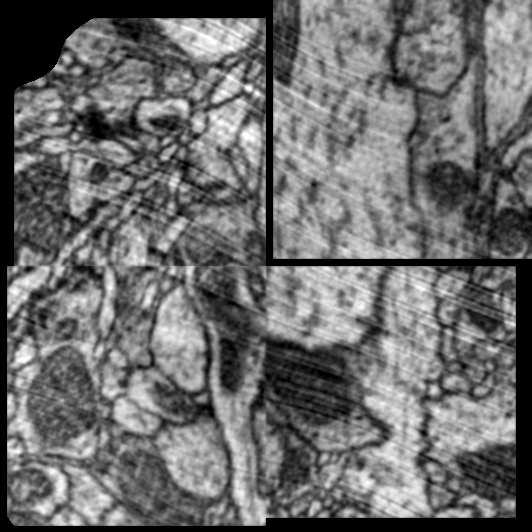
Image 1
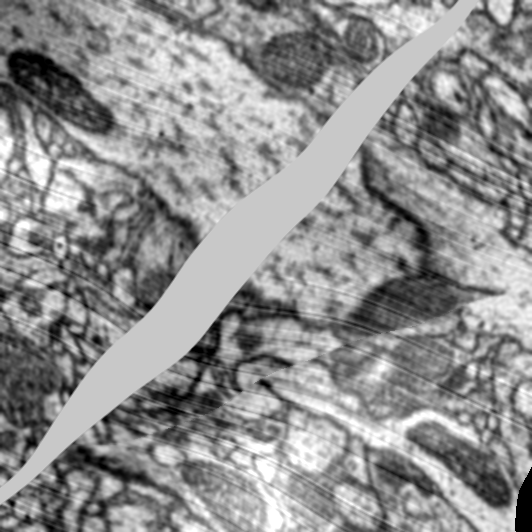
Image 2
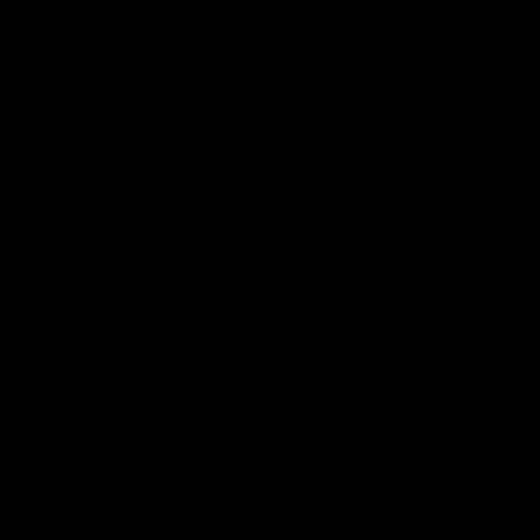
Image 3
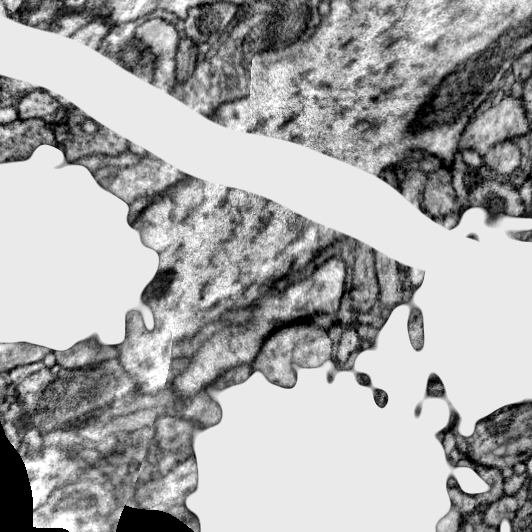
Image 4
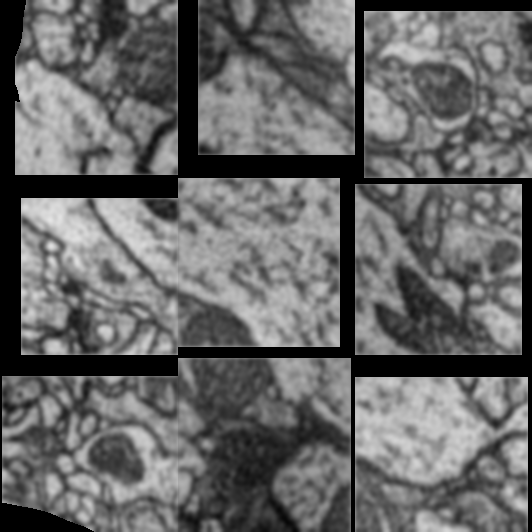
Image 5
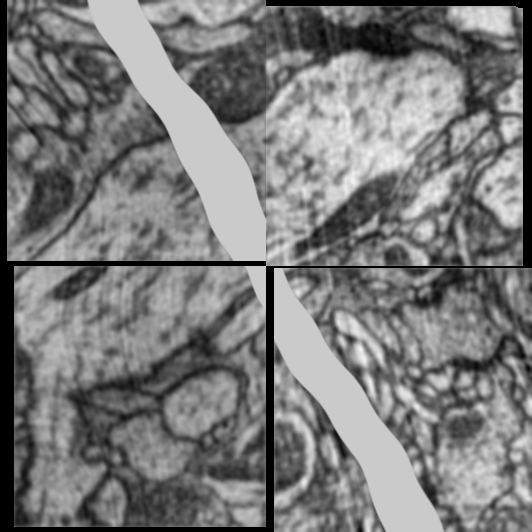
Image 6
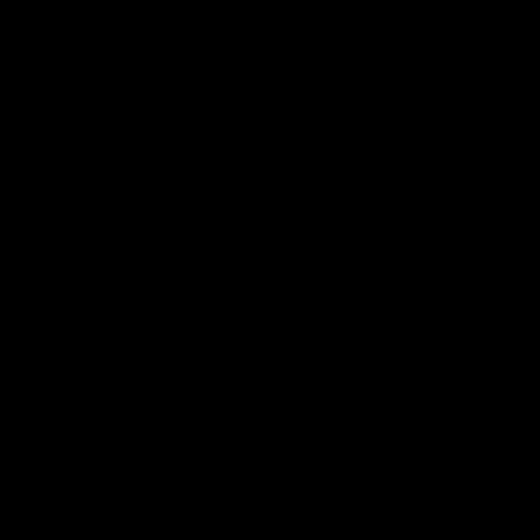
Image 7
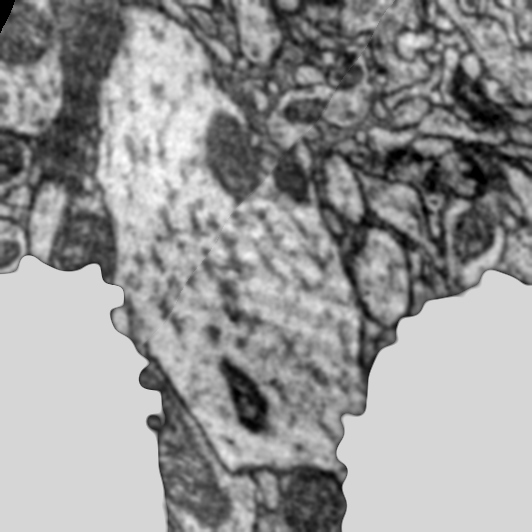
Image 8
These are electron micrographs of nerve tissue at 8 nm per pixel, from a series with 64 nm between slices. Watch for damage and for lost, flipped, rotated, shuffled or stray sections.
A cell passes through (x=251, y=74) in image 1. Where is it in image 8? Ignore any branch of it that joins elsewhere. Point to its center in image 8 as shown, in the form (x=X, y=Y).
(x=207, y=24)

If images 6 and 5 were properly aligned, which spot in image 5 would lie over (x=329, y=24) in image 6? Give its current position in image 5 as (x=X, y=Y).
(x=306, y=449)

